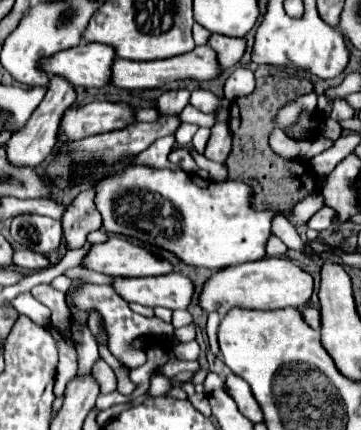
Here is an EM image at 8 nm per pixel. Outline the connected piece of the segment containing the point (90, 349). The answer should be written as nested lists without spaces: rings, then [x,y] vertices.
[[[75,324],[71,328],[71,336],[75,340],[75,348],[77,348],[77,376],[79,374],[89,374],[91,366],[97,362],[99,352],[97,352],[97,342],[93,338],[93,332],[87,324]]]

